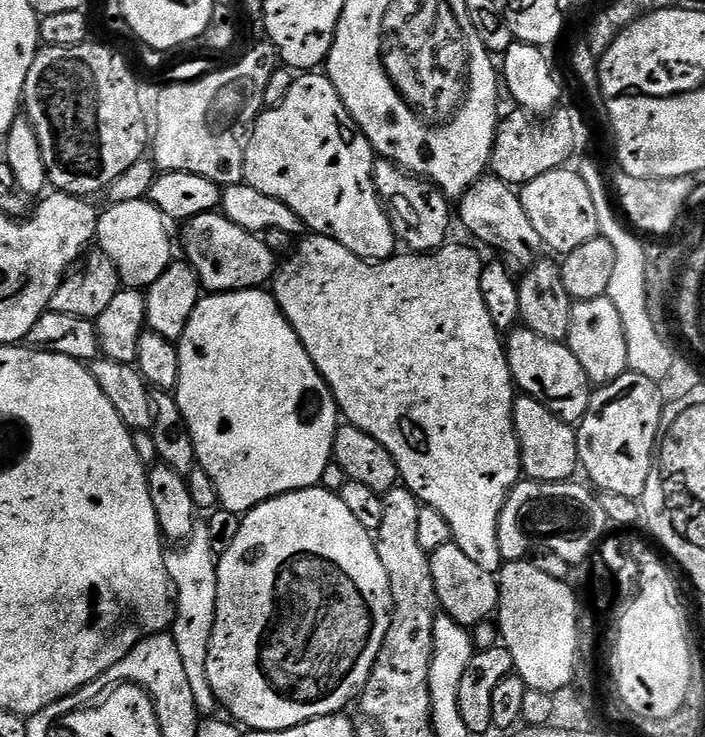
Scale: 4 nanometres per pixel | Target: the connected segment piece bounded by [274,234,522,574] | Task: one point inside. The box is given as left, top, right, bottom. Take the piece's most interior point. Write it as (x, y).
(410, 353)

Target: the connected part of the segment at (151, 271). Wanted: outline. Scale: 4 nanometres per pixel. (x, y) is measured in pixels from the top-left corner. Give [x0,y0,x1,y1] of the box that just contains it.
[95,200,173,290]

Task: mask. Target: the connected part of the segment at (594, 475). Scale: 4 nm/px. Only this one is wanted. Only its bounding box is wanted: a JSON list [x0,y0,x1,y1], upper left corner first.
[576,371,665,501]

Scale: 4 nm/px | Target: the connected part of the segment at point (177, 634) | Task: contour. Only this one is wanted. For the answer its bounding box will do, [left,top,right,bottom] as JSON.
[166,526,218,718]

